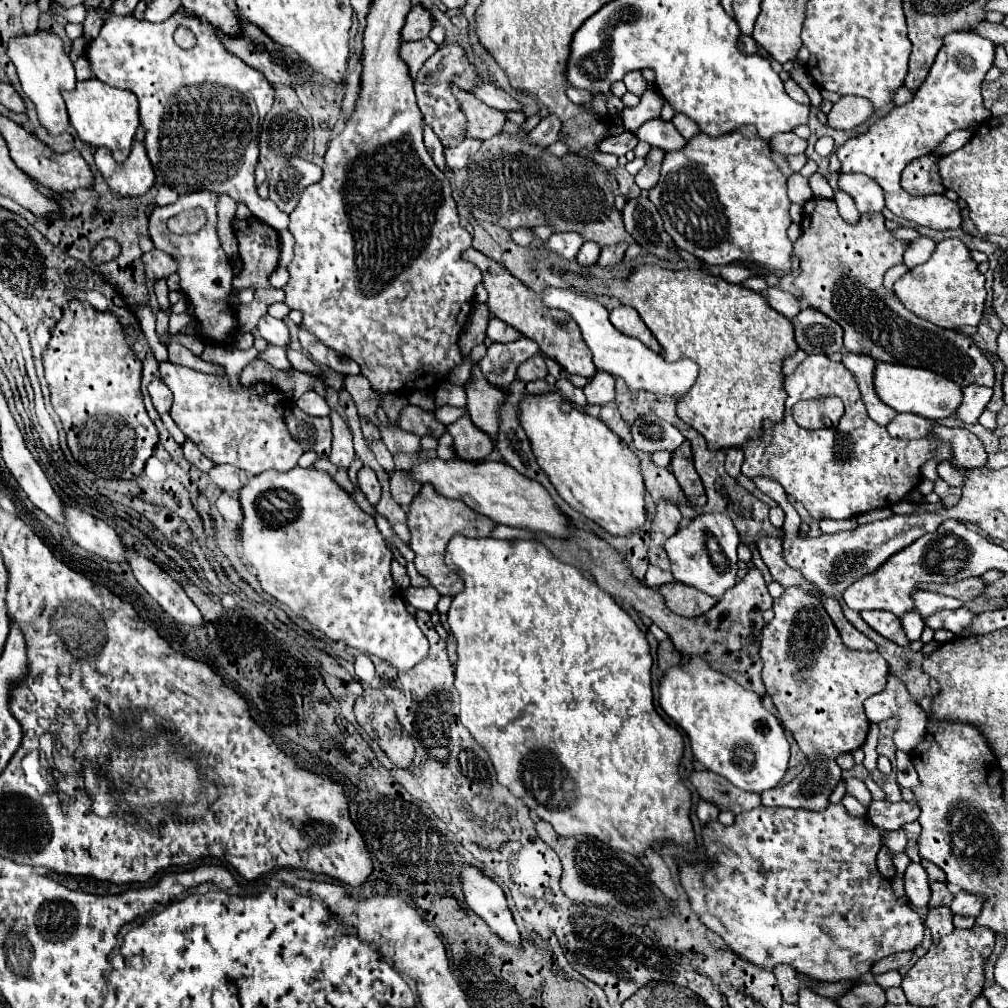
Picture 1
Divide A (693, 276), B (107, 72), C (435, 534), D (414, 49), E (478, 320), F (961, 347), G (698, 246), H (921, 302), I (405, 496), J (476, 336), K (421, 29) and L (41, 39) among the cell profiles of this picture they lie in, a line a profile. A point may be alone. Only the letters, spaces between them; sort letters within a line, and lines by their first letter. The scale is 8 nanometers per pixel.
A
B
C
D
E J
F
G
H
I
K
L

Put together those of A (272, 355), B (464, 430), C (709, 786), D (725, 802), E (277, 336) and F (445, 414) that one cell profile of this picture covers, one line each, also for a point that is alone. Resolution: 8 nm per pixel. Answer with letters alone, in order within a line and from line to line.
A
B
C D
E
F

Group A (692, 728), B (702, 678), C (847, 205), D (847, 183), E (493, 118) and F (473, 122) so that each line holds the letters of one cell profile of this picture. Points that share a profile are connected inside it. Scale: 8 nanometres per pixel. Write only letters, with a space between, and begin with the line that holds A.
A B
C
D
E F

